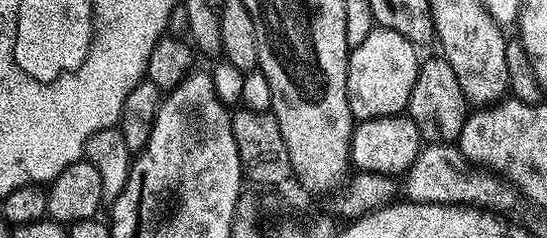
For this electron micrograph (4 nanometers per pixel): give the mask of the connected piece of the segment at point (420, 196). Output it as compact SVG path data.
M429 144L422 147L421 153L415 158L415 162L409 167L409 171L404 173L406 201L415 204L460 204L470 208L480 208L488 210L494 214L509 214L519 201L519 193L504 176L499 176L495 172L490 172L488 168L482 168L472 164L462 153L460 147L448 144Z

